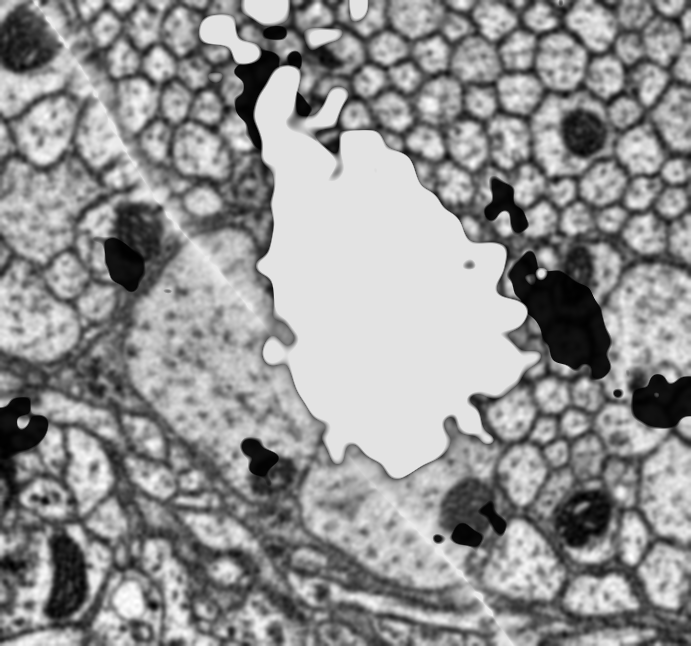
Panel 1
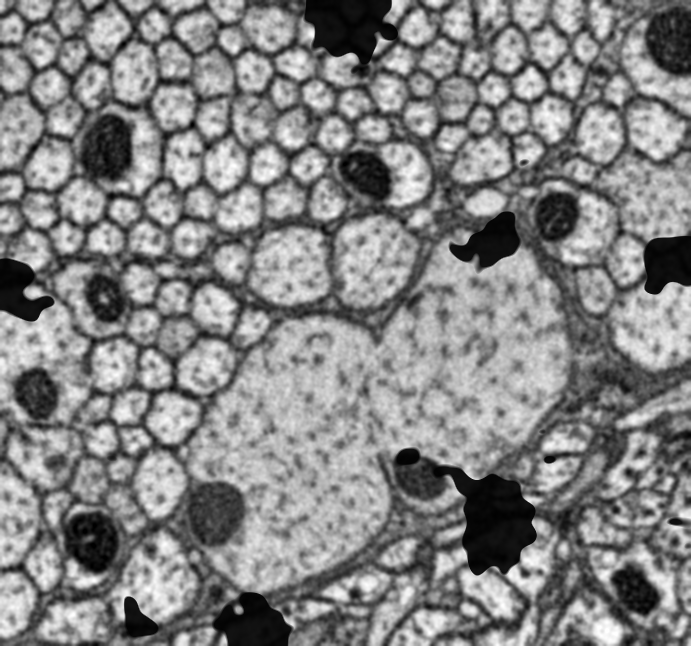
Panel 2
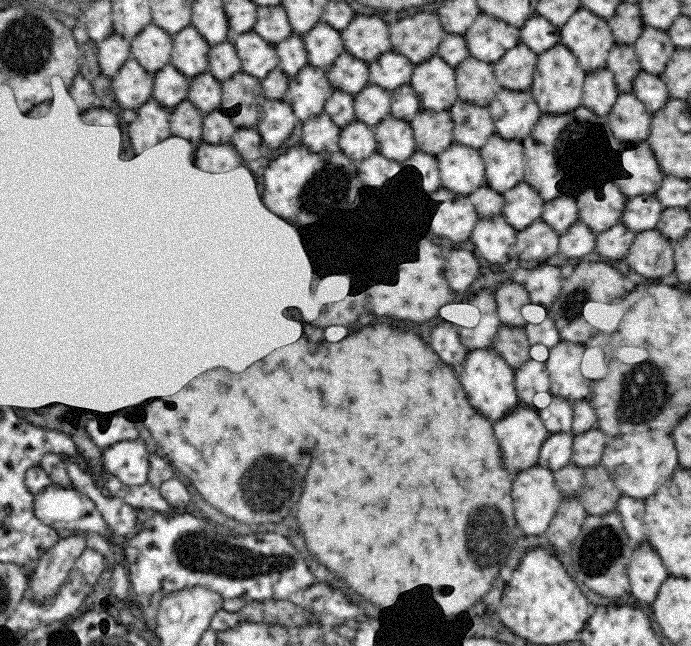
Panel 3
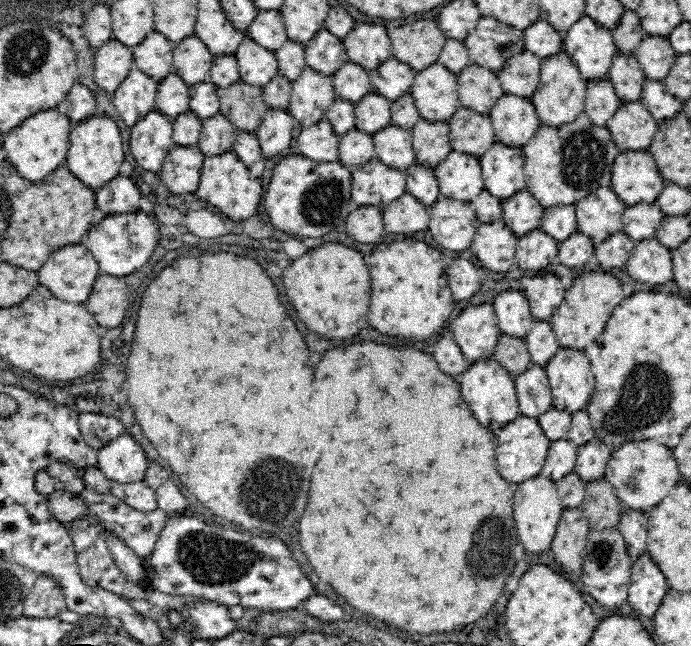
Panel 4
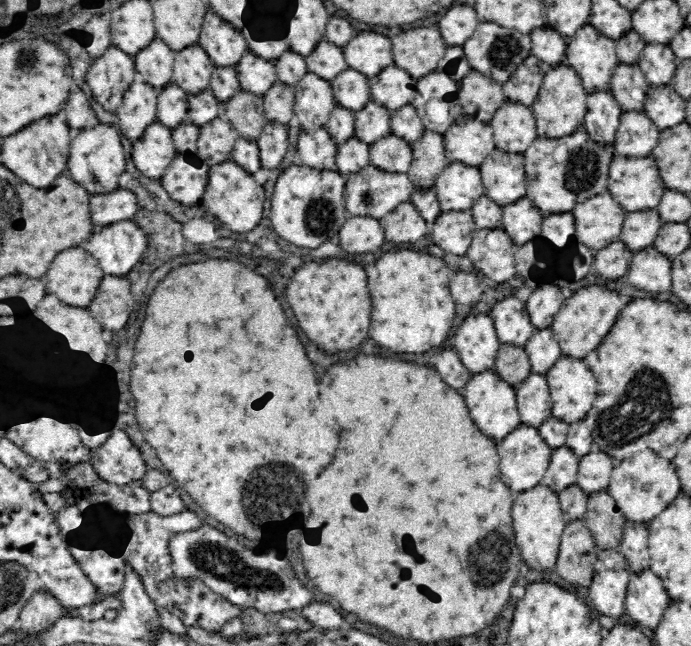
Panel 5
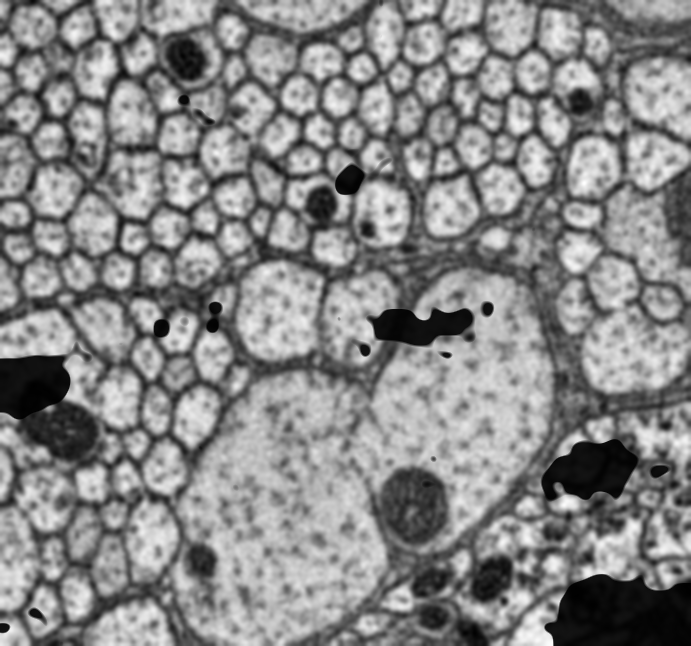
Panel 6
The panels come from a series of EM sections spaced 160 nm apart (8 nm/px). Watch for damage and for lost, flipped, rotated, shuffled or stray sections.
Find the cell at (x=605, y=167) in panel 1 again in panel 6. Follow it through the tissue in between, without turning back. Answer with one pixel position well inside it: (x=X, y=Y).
(x=93, y=227)

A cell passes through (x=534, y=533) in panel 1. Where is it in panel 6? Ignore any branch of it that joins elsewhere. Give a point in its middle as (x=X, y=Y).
(x=124, y=643)

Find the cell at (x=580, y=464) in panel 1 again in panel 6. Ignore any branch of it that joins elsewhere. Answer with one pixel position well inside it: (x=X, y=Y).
(x=81, y=537)

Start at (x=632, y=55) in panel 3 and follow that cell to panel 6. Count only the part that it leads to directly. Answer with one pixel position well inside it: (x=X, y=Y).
(x=58, y=97)

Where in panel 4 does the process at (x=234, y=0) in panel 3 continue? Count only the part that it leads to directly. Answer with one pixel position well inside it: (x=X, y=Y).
(x=239, y=7)

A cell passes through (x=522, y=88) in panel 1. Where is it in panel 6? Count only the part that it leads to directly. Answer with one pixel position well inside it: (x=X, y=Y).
(x=178, y=136)

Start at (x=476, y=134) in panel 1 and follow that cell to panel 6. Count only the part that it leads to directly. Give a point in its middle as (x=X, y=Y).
(x=233, y=198)

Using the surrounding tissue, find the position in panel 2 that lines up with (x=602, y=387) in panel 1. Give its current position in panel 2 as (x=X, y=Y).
(x=77, y=398)

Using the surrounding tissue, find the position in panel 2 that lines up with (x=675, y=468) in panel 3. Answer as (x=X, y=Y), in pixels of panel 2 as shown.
(x=7, y=471)

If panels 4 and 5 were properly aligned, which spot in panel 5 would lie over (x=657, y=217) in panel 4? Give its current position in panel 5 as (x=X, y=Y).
(x=657, y=217)

